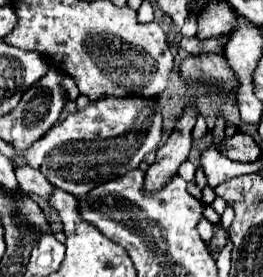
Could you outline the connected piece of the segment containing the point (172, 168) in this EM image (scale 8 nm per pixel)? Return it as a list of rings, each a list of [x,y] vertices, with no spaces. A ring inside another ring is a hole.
[[[186,108],[182,118],[176,122],[174,132],[168,136],[163,147],[157,151],[156,161],[146,171],[145,191],[159,191],[175,174],[190,152],[190,132],[196,124],[196,108]]]

